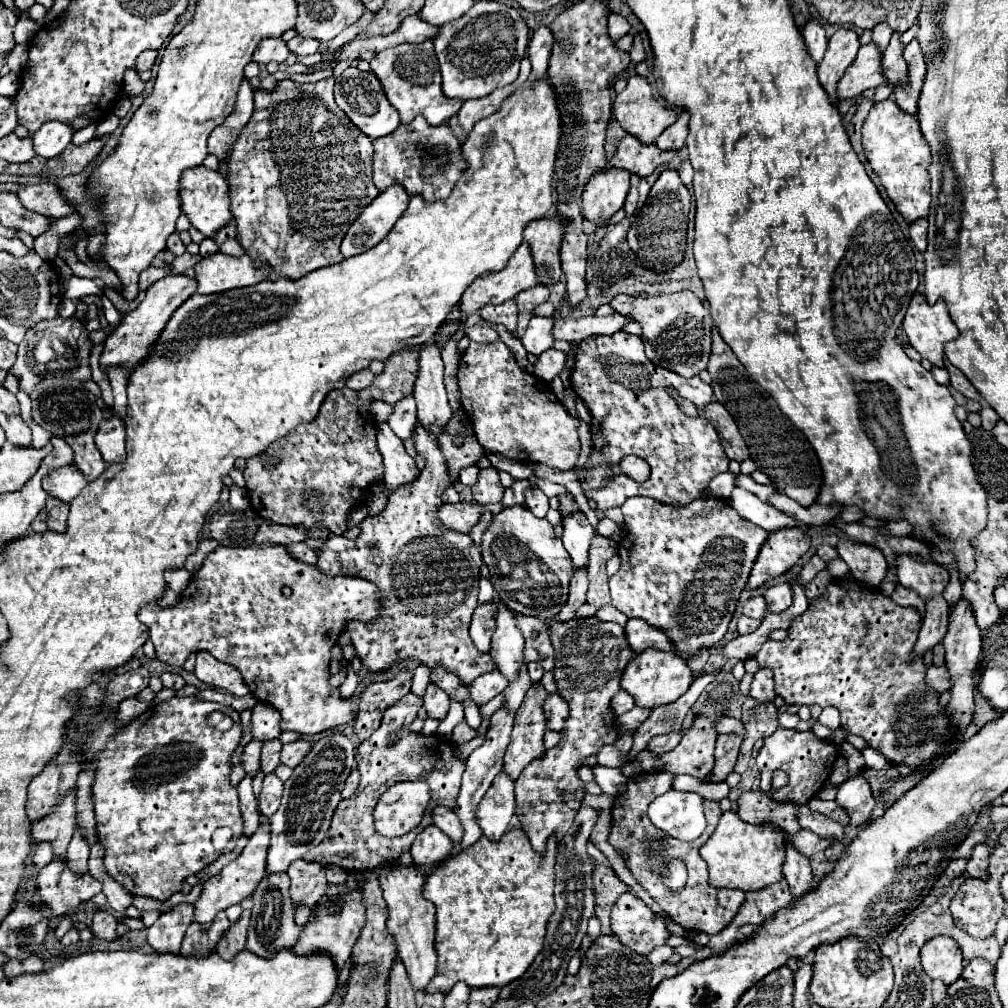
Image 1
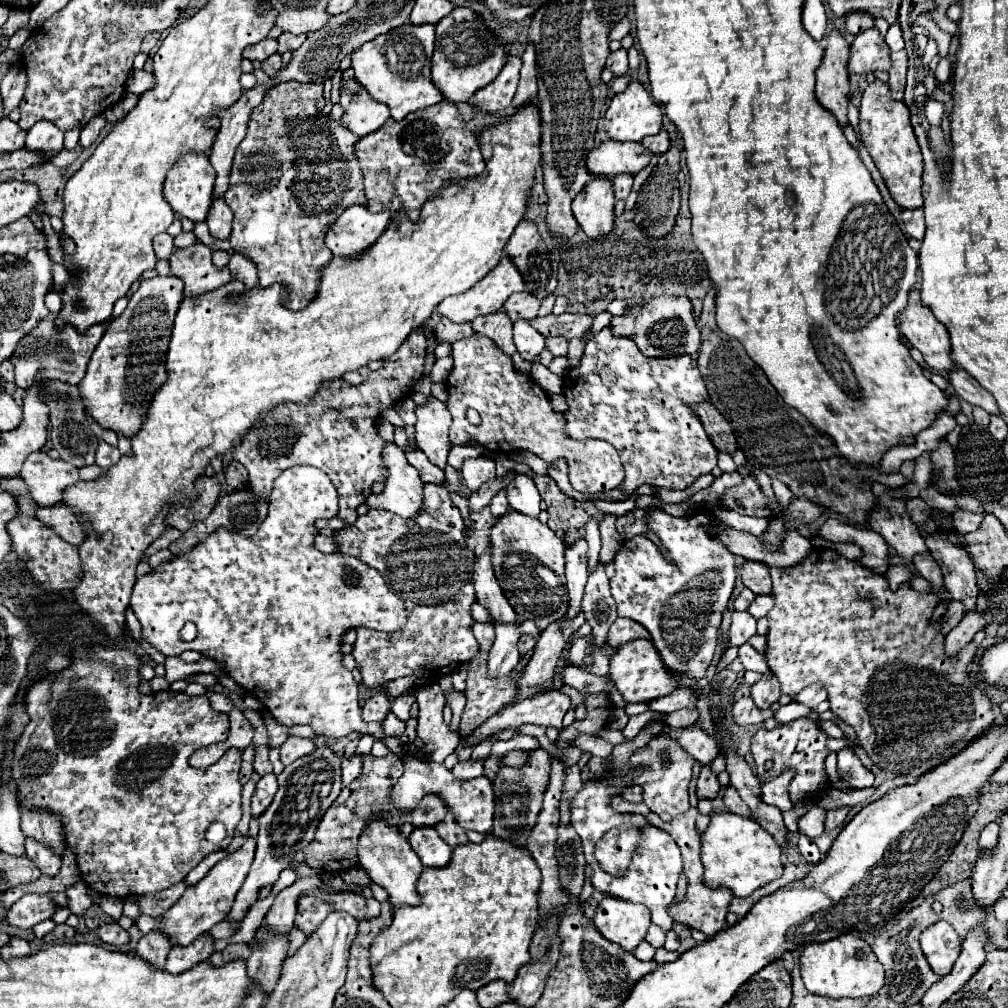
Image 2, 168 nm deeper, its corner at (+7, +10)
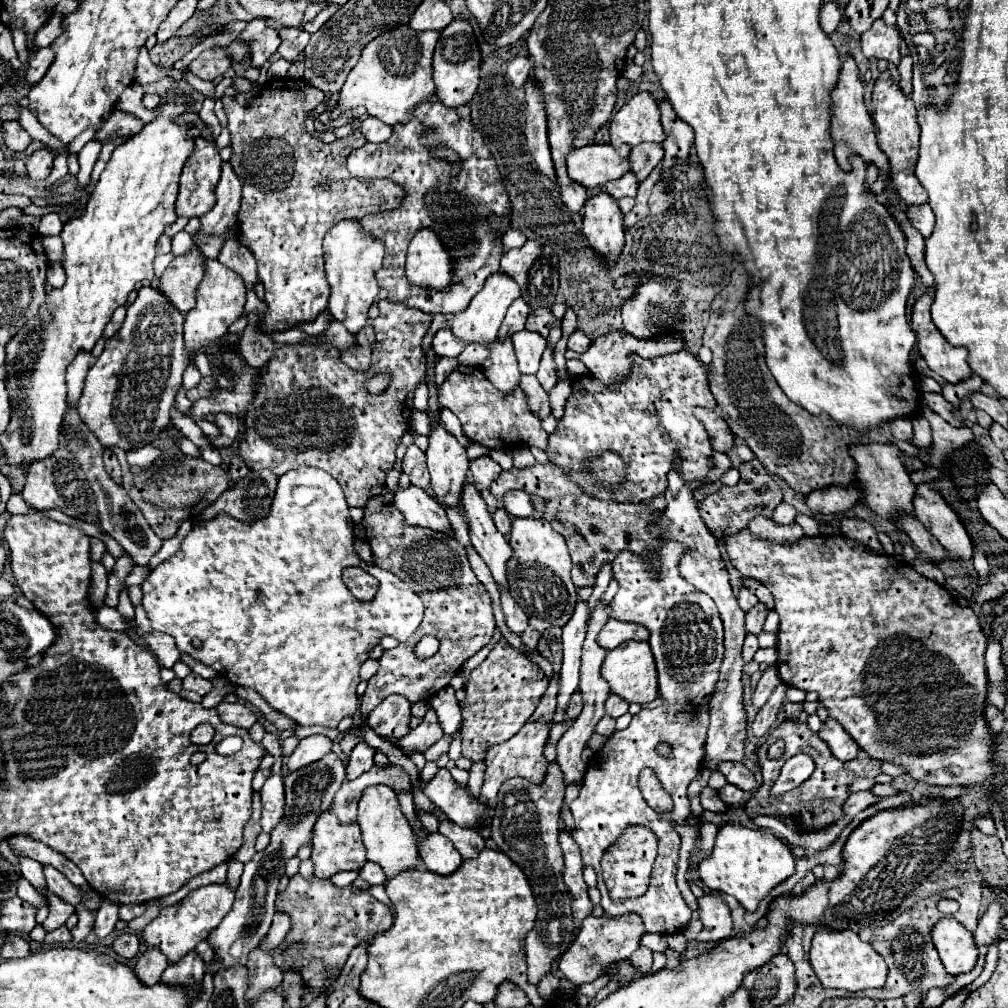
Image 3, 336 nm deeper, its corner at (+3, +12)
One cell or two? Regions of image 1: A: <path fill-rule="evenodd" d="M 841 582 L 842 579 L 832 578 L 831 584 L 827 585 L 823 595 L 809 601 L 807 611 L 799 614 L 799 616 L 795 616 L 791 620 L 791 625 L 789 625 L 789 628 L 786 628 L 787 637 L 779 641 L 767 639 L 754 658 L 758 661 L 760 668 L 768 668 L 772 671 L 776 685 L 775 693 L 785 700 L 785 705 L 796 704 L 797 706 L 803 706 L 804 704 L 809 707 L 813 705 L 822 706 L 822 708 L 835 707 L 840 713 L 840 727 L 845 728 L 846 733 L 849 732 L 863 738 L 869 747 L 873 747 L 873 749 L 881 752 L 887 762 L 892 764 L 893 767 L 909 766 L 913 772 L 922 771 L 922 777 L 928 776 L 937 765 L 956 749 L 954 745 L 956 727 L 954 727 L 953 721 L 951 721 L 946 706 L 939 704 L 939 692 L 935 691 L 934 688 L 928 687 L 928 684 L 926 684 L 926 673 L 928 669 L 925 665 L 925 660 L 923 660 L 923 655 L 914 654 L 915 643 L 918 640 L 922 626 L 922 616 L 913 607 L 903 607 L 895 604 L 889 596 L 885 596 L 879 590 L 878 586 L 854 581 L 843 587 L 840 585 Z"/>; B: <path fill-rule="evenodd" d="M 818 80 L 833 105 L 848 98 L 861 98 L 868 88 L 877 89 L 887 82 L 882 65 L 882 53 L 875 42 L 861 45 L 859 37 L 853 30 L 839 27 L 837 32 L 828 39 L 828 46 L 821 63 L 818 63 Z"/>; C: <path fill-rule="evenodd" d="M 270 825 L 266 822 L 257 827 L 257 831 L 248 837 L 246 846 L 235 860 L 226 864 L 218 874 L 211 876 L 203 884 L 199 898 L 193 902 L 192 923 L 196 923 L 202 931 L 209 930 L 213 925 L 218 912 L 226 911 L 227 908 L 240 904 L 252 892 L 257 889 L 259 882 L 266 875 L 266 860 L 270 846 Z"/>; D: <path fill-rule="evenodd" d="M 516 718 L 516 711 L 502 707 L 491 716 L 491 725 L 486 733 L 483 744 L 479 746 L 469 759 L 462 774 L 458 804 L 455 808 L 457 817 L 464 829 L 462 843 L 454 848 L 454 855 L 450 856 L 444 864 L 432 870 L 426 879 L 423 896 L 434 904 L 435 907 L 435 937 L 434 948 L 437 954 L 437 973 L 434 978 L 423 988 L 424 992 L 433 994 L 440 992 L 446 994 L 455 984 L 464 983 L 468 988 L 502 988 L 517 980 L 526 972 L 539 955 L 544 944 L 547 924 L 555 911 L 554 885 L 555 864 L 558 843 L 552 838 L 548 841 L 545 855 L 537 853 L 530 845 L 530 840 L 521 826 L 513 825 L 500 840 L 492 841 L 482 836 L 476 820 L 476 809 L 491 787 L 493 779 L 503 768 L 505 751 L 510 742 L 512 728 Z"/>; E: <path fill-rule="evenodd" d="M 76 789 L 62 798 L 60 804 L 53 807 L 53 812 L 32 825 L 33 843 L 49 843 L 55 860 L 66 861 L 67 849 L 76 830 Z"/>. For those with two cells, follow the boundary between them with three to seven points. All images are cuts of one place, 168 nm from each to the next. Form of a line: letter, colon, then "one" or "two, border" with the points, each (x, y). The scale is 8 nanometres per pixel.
A: one
B: two, border (861, 45), (857, 50), (855, 58), (844, 70), (837, 82), (836, 96), (840, 100)
C: one
D: two, border (482, 837), (468, 846), (454, 853)
E: one

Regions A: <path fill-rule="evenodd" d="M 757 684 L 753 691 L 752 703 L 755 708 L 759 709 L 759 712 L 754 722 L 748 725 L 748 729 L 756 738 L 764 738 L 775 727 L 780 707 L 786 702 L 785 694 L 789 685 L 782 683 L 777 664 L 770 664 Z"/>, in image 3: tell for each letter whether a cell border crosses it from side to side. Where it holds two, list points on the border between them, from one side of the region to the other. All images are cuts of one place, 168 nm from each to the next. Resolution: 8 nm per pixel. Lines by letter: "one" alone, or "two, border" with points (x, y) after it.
A: two, border (781, 683), (774, 688), (769, 698), (758, 708)

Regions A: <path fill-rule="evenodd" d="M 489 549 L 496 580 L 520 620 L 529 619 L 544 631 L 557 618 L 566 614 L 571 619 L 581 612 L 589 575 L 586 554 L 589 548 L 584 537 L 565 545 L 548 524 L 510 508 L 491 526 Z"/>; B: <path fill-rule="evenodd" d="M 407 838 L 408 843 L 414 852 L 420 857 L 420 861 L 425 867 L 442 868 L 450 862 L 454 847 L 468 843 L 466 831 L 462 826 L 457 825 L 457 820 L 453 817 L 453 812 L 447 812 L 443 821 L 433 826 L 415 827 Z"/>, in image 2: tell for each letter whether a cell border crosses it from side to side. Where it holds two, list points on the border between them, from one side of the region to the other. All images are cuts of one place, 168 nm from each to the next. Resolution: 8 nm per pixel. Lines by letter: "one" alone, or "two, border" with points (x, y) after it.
A: two, border (565, 545), (563, 551), (564, 588), (568, 595), (566, 613)
B: two, border (434, 825), (435, 831), (453, 848)

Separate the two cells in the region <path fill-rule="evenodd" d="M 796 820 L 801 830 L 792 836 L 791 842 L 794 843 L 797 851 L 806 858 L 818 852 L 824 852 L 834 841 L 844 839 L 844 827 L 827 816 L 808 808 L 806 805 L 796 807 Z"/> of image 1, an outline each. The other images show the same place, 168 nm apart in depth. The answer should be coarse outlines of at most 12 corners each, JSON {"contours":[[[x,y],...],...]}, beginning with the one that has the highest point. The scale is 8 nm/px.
{"contours":[[[796,807],[801,829],[834,841],[844,839],[844,827],[808,808]],[[801,829],[792,836],[797,851],[806,858],[824,852],[834,839]]]}

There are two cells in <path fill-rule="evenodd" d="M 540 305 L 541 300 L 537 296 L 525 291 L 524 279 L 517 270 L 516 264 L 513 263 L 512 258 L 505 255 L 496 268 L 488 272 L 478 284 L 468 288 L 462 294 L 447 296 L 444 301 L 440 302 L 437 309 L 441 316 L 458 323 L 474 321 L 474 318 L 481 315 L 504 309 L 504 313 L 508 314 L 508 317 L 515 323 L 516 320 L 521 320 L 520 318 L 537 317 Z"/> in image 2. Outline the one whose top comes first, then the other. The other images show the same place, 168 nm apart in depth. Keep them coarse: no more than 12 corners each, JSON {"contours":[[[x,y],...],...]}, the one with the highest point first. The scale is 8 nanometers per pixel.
{"contours":[[[512,258],[437,309],[453,322],[470,322],[503,309],[525,291]],[[527,291],[512,294],[504,313],[512,322],[535,318],[541,300]]]}

